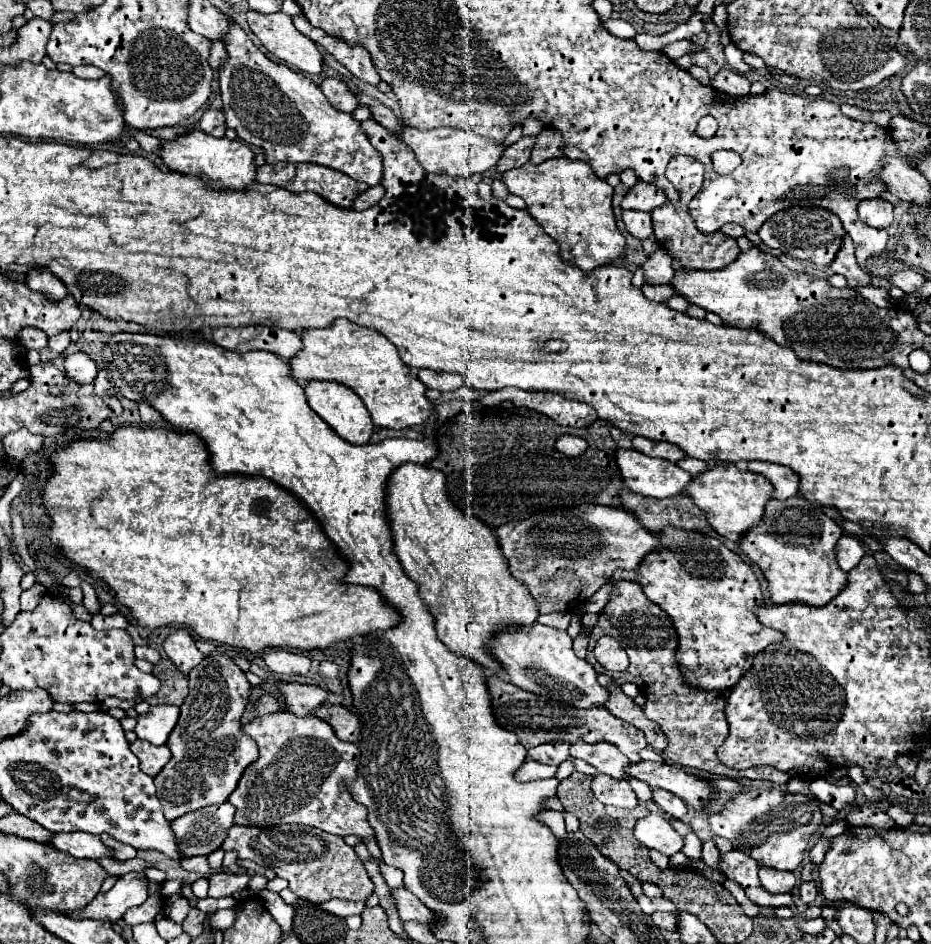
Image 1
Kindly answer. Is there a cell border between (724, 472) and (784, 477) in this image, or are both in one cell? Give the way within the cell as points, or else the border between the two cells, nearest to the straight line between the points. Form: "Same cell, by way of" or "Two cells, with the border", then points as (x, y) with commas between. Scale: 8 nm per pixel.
Two cells, with the border (745, 468), (749, 471), (752, 471), (753, 473), (760, 473), (773, 484), (774, 498)

